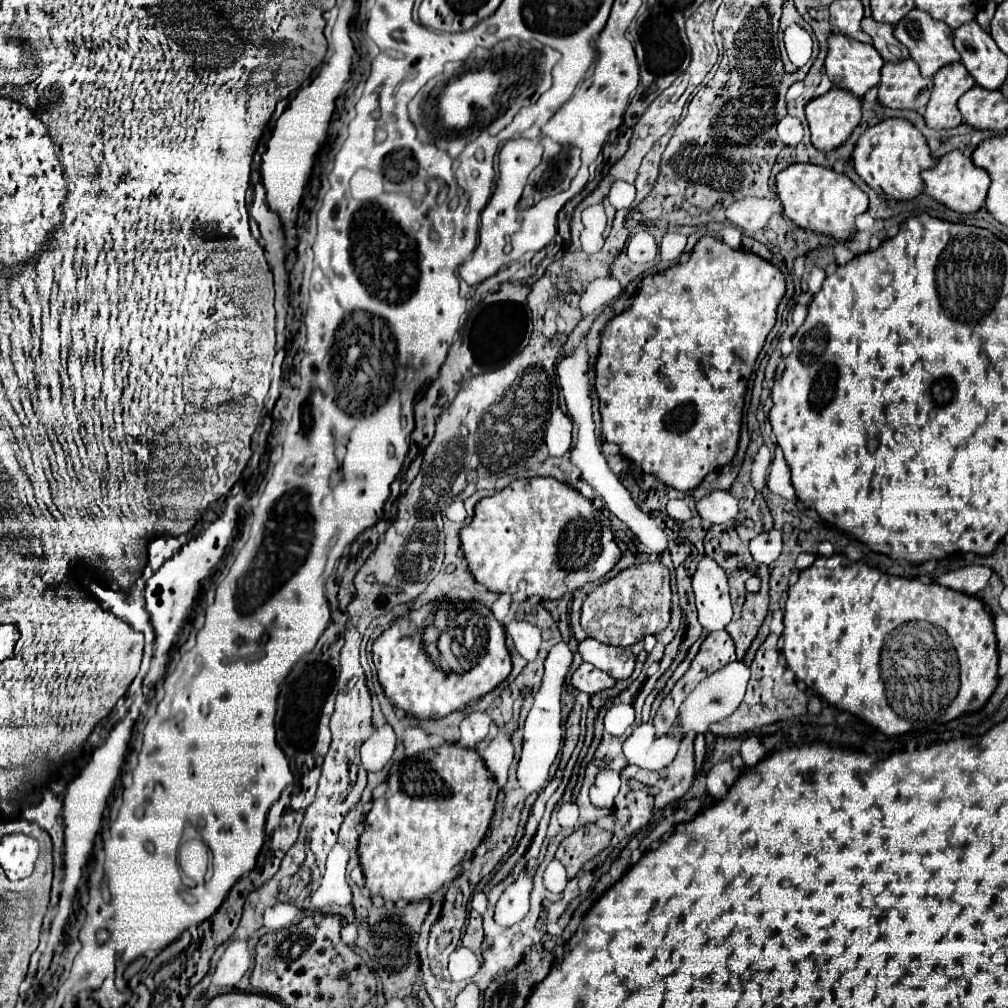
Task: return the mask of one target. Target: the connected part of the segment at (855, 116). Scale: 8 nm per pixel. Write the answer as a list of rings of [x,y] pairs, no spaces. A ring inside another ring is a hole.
[[[830,88],[826,94],[810,100],[806,106],[812,144],[822,152],[830,152],[844,144],[852,130],[860,124],[860,118],[860,98],[842,88]]]

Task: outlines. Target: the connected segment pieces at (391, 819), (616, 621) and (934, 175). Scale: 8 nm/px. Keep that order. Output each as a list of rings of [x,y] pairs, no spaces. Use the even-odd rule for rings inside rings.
[[[444,744],[402,760],[388,776],[386,794],[372,800],[372,808],[366,814],[364,832],[360,834],[358,856],[368,892],[372,896],[380,894],[384,902],[418,902],[452,882],[462,870],[464,862],[472,860],[476,846],[486,836],[498,792],[500,788],[494,782],[494,776],[482,764],[476,750]]]
[[[644,562],[638,566],[630,566],[622,570],[618,576],[610,578],[608,582],[600,584],[582,604],[580,624],[590,638],[596,638],[604,644],[612,646],[632,646],[640,642],[648,634],[662,632],[670,622],[670,606],[672,606],[672,592],[670,592],[670,572],[662,562]]]
[[[952,150],[948,154],[944,154],[934,168],[928,168],[922,172],[922,180],[926,184],[926,192],[946,204],[948,208],[956,210],[956,212],[976,212],[982,204],[984,204],[984,198],[986,198],[986,192],[988,192],[988,186],[990,186],[990,176],[984,168],[978,168],[972,158],[968,158],[962,150]]]

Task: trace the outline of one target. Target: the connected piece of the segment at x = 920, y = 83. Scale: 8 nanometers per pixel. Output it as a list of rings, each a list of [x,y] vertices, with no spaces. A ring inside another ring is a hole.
[[[908,58],[900,62],[886,62],[878,86],[878,100],[890,108],[920,110],[928,104],[934,88],[934,78],[920,74],[918,64]]]

